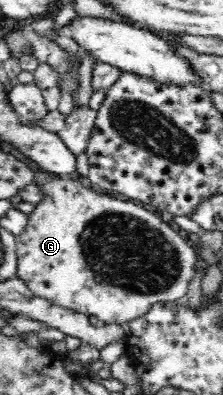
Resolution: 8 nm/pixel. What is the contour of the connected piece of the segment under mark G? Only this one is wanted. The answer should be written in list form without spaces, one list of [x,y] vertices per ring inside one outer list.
[[[30,162],[27,165],[36,172],[38,177],[37,184],[41,188],[48,190],[46,200],[39,202],[36,209],[30,215],[28,228],[16,237],[17,256],[16,272],[17,278],[36,295],[48,299],[51,303],[58,304],[64,308],[69,308],[86,316],[96,316],[101,324],[126,326],[134,319],[146,314],[150,310],[150,305],[154,302],[172,301],[178,302],[186,299],[188,285],[195,273],[195,263],[200,261],[192,246],[191,238],[180,232],[173,224],[163,222],[153,211],[145,210],[141,204],[134,204],[130,200],[102,193],[81,180],[64,181],[60,177],[52,177],[49,173],[39,170],[37,166]]]

